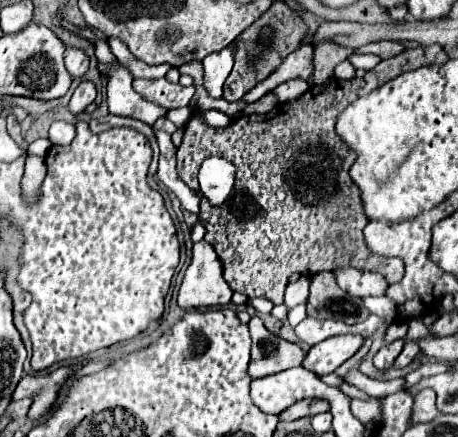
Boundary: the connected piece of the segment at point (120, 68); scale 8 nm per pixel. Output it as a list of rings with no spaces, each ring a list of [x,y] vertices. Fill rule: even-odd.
[[[98,62],[98,72],[108,78],[106,94],[108,94],[108,112],[114,116],[128,116],[142,120],[146,124],[154,124],[158,118],[166,116],[166,109],[154,106],[154,102],[146,102],[132,88],[132,72],[122,62],[102,64]]]

